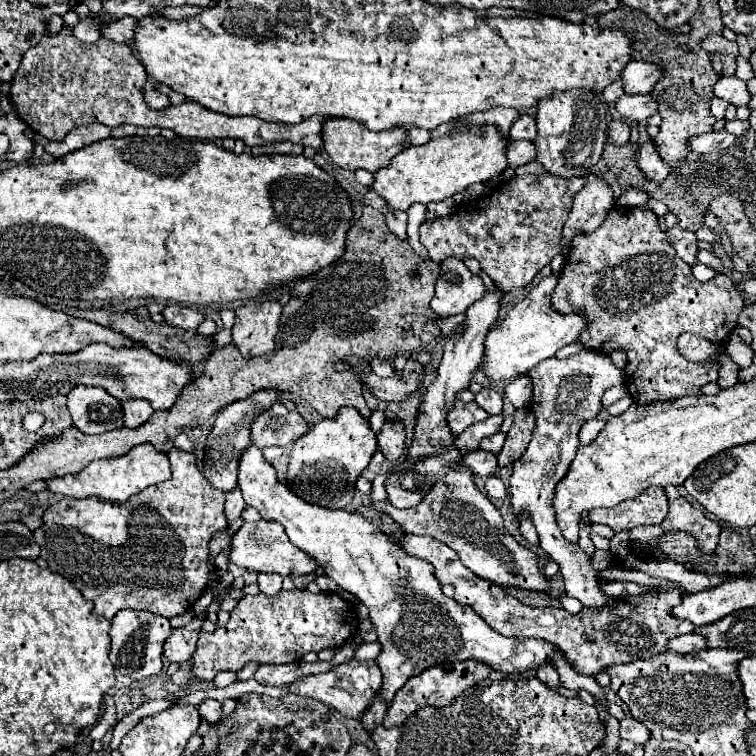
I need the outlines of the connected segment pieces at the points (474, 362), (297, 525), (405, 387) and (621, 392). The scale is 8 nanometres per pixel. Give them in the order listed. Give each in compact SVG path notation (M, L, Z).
M486 291L486 295L466 311L466 321L462 323L462 331L452 333L446 341L436 381L428 387L428 391L420 399L414 423L414 437L404 453L404 461L412 461L414 471L424 475L432 483L428 495L416 507L410 509L396 509L386 499L384 503L374 503L372 507L376 511L390 515L406 533L428 535L446 543L450 549L458 553L460 561L482 579L488 579L500 587L514 585L514 587L544 591L550 585L548 577L544 577L538 569L538 559L530 549L522 547L510 533L504 533L504 523L496 505L476 487L474 483L476 475L472 475L472 471L464 467L466 453L454 447L456 435L452 435L452 431L448 431L448 423L444 423L448 407L456 403L460 391L468 389L470 379L474 377L476 369L482 363L484 337L492 327L492 323L498 319L500 299L502 291L496 293Z
M250 445L244 449L244 455L238 463L238 487L244 495L246 505L258 509L258 513L264 519L274 519L284 525L288 539L312 555L316 563L324 569L328 577L332 577L344 591L356 595L370 611L370 621L378 629L378 641L382 643L382 653L376 657L378 667L382 669L382 687L380 695L386 699L386 703L392 701L394 693L412 677L424 671L426 667L450 663L450 661L464 661L464 659L476 659L488 663L492 669L498 669L502 673L524 673L528 669L536 669L544 661L552 661L554 645L544 639L520 639L520 637L506 637L488 627L476 611L470 607L462 607L456 603L456 599L446 597L442 593L442 585L438 583L432 565L424 563L422 559L406 555L404 549L400 549L398 543L394 543L390 537L386 537L372 521L364 519L360 513L346 511L346 509L328 509L312 503L304 503L304 499L296 497L288 485L282 485L276 477L276 469L264 459L262 451L256 445Z
M354 369L354 373L358 375L358 381L366 383L372 389L372 393L380 401L386 401L386 403L400 403L406 397L418 393L420 391L420 377L426 375L424 369L422 371L410 371L406 377L394 375L394 377L388 377L388 379L382 379L374 373L362 375L358 369Z
M622 383L620 387L610 387L610 389L604 393L604 397L602 397L602 407L608 407L610 403L614 403L614 401L626 397L626 395L628 395L628 389L624 387L624 383Z

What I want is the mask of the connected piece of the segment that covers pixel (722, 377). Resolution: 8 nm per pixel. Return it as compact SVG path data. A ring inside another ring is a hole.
M725 353L720 357L721 368L717 383L721 389L731 387L738 382L739 367L730 359L730 356Z

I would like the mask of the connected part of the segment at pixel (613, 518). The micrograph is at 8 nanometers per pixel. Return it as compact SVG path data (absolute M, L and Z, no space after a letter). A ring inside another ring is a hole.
M648 487L636 499L624 501L614 509L596 509L592 523L604 523L616 533L638 525L658 525L668 515L668 497L662 487Z

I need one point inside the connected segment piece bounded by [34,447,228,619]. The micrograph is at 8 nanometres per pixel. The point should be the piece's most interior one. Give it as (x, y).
(151, 552)

